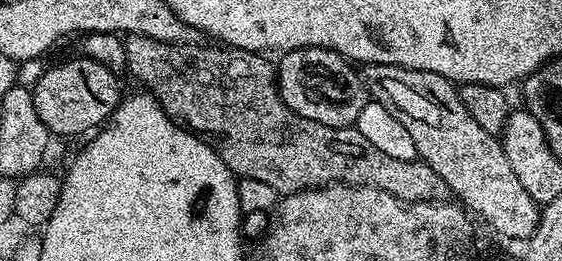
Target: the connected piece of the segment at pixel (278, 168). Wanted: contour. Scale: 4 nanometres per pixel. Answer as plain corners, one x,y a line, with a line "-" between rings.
138,34
128,35
123,45
127,74
145,85
142,87
161,105
170,120
201,137
238,179
263,180
263,184
271,184
271,188
275,188
281,196
319,186
344,184
379,188
383,192
391,192
391,196
404,202
444,202
450,197
447,184
439,172
435,172
426,162
395,160
379,152
379,148
374,148
355,128
331,128
291,112
291,108
287,108
279,96
274,63
268,62
264,53
234,50
221,44
205,46
160,42

